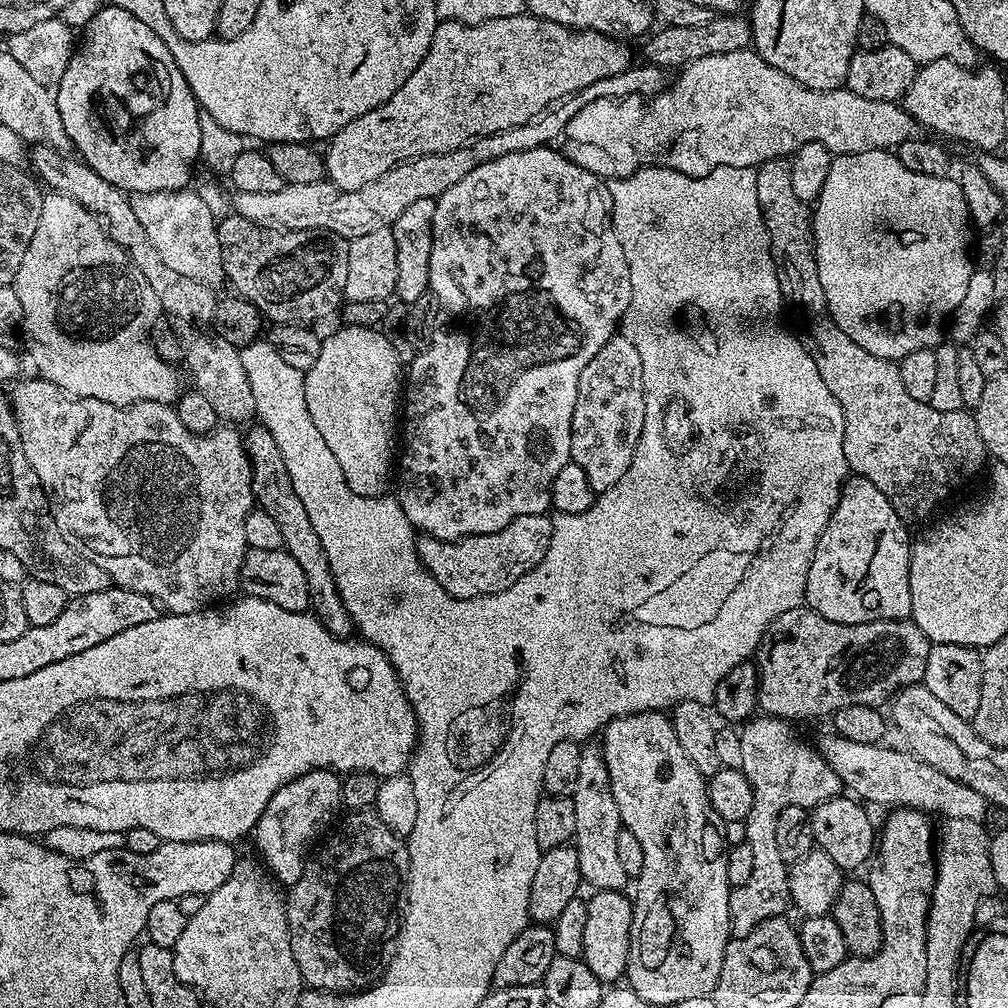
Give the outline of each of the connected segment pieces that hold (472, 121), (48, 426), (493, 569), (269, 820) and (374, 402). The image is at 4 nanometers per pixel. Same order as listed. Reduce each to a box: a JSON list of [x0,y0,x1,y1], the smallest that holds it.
[[323,14,633,192],[11,378,254,616],[416,514,551,600],[254,770,342,886],[304,326,402,495]]

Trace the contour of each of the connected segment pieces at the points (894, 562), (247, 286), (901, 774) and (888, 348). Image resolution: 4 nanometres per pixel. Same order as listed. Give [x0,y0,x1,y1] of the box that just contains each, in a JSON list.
[[804,475,912,624],[215,214,348,326],[818,734,990,821],[812,148,974,362]]

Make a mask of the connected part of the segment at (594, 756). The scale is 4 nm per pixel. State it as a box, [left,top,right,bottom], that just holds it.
[571,748,630,892]

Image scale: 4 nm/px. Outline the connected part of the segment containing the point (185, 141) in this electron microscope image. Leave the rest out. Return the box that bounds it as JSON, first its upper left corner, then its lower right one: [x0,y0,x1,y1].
[54,6,202,194]

